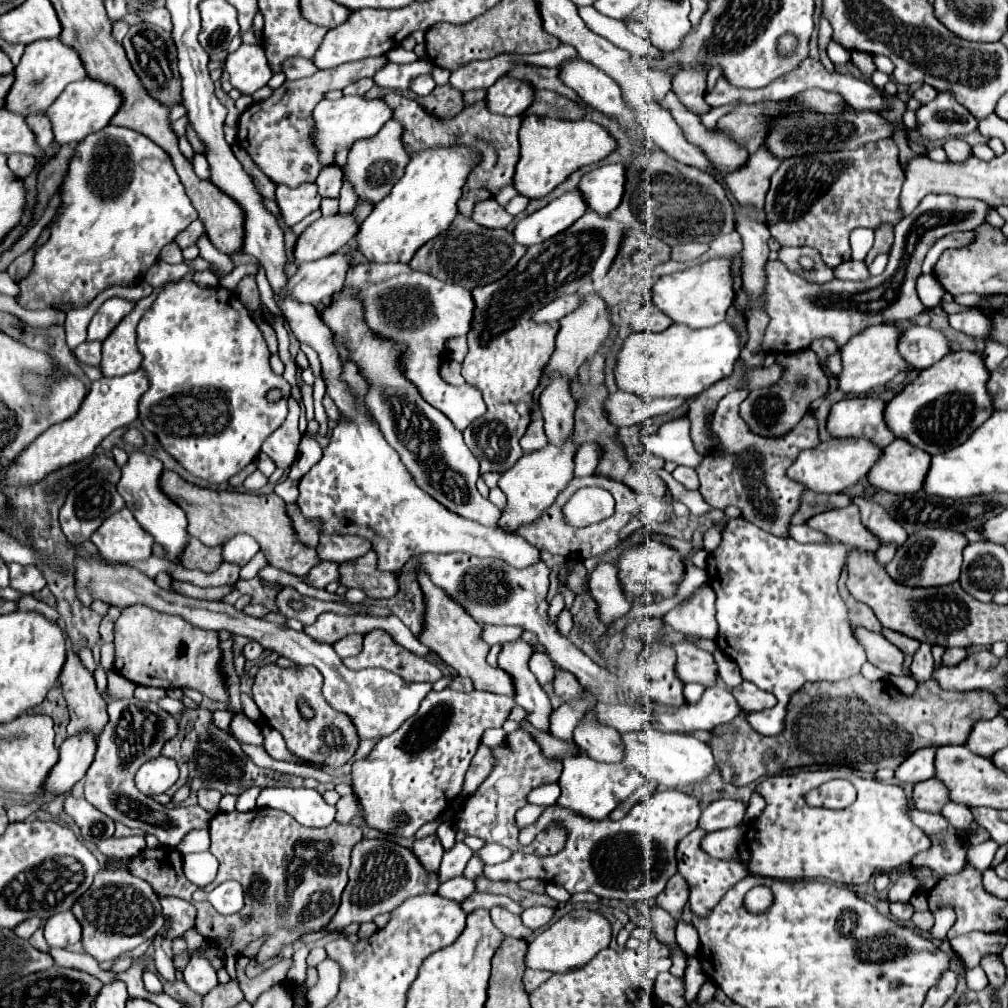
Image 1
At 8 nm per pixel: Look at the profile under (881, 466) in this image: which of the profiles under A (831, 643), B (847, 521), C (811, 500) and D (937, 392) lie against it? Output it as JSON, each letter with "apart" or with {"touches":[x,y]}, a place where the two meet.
{"A":"apart","B":"apart","C":"apart","D":{"touches":[914,445]}}

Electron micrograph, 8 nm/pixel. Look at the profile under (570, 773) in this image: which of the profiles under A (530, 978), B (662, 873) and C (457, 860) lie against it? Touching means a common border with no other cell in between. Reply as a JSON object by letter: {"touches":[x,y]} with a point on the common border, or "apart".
{"A":"apart","B":{"touches":[581,814]},"C":"apart"}

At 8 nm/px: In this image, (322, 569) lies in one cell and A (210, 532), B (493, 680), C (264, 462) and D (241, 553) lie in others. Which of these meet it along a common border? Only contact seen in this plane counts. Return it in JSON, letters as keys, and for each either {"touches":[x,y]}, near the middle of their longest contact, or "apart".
{"A":{"touches":[311,568]},"B":"apart","C":"apart","D":"apart"}

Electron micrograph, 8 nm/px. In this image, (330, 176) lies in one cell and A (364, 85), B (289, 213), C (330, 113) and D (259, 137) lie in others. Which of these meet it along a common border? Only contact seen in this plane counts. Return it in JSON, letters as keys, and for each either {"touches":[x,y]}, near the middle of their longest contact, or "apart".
{"A":"apart","B":{"touches":[318,190]},"C":{"touches":[333,165]},"D":{"touches":[318,175]}}

